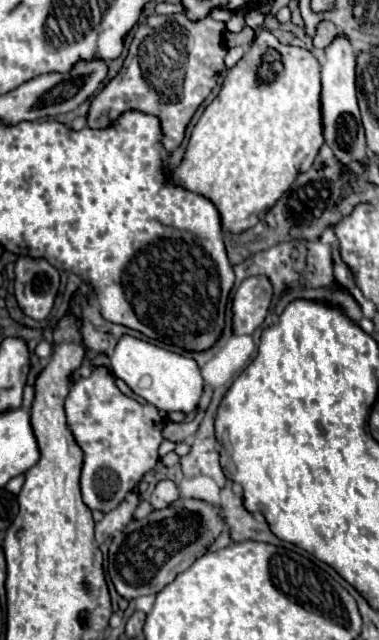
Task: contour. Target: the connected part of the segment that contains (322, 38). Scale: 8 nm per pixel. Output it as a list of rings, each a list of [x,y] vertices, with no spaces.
[[[322,22],[316,30],[316,36],[312,38],[314,40],[314,46],[318,50],[324,50],[326,44],[330,44],[330,40],[334,40],[334,36],[344,36],[332,22]]]

